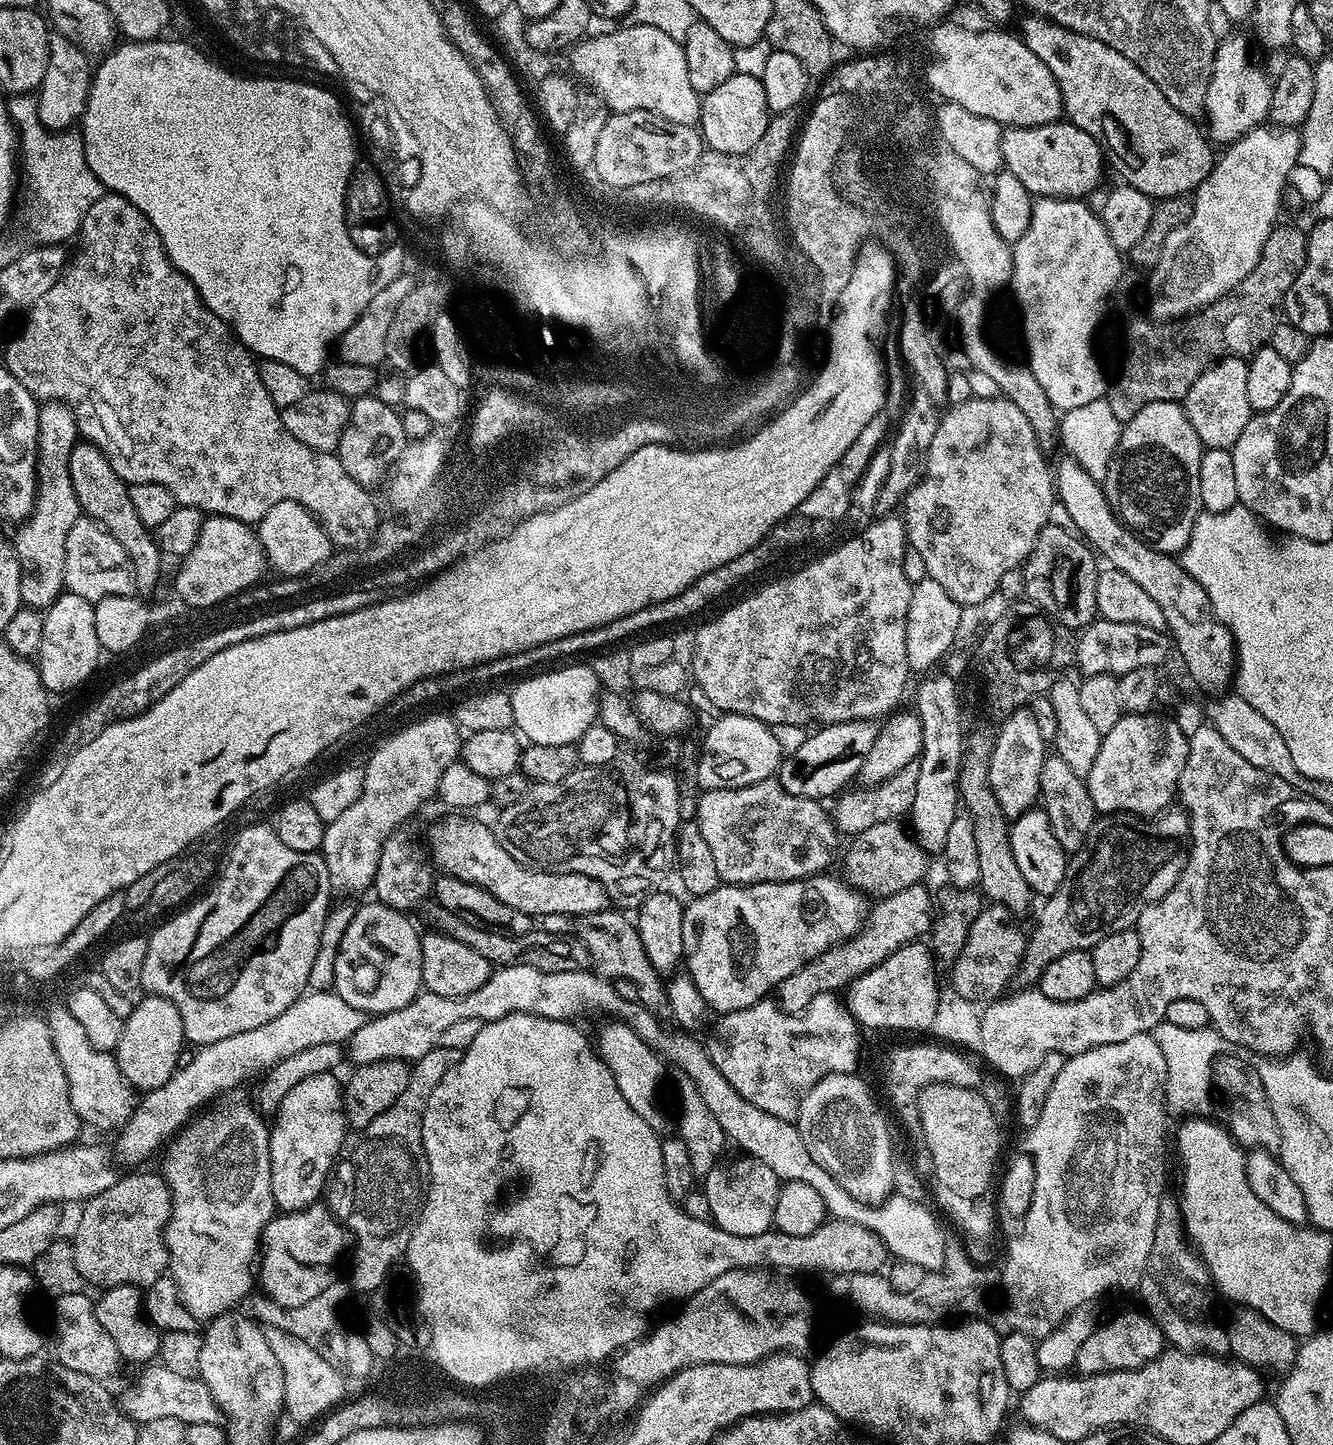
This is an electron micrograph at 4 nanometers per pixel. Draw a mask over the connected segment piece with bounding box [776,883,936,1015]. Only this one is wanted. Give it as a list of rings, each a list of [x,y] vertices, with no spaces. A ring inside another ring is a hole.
[[[918,883],[894,895],[881,897],[869,909],[869,916],[863,927],[851,940],[828,948],[780,983],[776,989],[776,1000],[780,1008],[787,1015],[801,1012],[818,994],[835,993],[845,989],[862,974],[868,973],[874,966],[888,959],[894,951],[921,939],[922,935],[925,937],[934,923],[936,906],[933,895],[931,898],[924,887],[923,883]]]

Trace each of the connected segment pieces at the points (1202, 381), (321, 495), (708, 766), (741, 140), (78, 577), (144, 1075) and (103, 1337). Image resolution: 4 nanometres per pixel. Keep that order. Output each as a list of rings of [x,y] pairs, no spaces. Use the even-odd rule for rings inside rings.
[[[1228,356],[1211,364],[1203,374],[1190,386],[1184,396],[1182,407],[1186,418],[1190,418],[1190,426],[1194,426],[1194,434],[1198,434],[1201,445],[1205,449],[1232,449],[1238,442],[1242,430],[1252,420],[1254,415],[1250,404],[1247,384],[1247,359],[1238,356]]]
[[[106,192],[87,211],[80,238],[83,238],[83,242],[78,254],[75,258],[73,255],[66,264],[54,286],[27,309],[28,321],[25,322],[24,329],[4,350],[3,366],[25,386],[28,395],[36,397],[40,402],[64,403],[73,412],[79,435],[105,453],[115,474],[118,474],[118,478],[124,480],[126,485],[154,482],[158,486],[166,486],[166,490],[174,494],[177,505],[198,508],[201,513],[213,516],[229,516],[249,526],[260,521],[270,510],[270,506],[278,506],[278,502],[294,502],[302,505],[319,520],[333,549],[367,549],[373,541],[376,529],[380,527],[377,501],[368,497],[370,492],[367,487],[346,474],[345,467],[336,454],[310,450],[310,446],[302,446],[302,442],[298,442],[298,438],[294,438],[294,434],[286,430],[280,417],[281,409],[277,408],[270,394],[266,394],[266,386],[262,386],[260,370],[252,353],[236,339],[236,333],[224,320],[214,315],[202,302],[193,283],[173,266],[161,246],[159,234],[150,227],[145,215],[119,192]]]
[[[729,712],[719,717],[708,728],[699,745],[698,782],[704,790],[726,790],[754,786],[754,782],[771,780],[780,771],[786,748],[780,745],[773,729],[753,716]]]
[[[737,70],[730,78],[726,78],[726,82],[721,82],[714,90],[703,93],[698,127],[705,145],[711,151],[722,154],[746,154],[746,150],[751,150],[758,138],[766,134],[766,126],[770,123],[766,90],[759,75],[749,72]]]
[[[81,515],[80,520],[70,526],[70,534],[66,534],[64,586],[67,591],[78,594],[78,598],[93,602],[107,596],[130,596],[137,591],[132,564],[126,550],[112,533],[87,515]]]
[[[145,995],[143,999],[135,1001],[132,1013],[125,1019],[122,1038],[118,1038],[114,1055],[118,1070],[122,1070],[133,1089],[146,1093],[162,1086],[162,1082],[175,1074],[181,1063],[180,1051],[186,1048],[186,1041],[182,1018],[172,1000],[150,995]]]
[[[87,1291],[78,1294],[62,1294],[55,1297],[51,1301],[52,1304],[52,1336],[56,1339],[56,1356],[55,1359],[70,1370],[78,1370],[78,1374],[86,1374],[90,1378],[104,1382],[116,1372],[116,1367],[122,1364],[120,1355],[118,1354],[118,1346],[114,1346],[110,1334],[106,1334],[106,1330],[102,1326],[102,1322],[98,1322],[96,1317],[96,1306],[93,1297],[88,1297]]]

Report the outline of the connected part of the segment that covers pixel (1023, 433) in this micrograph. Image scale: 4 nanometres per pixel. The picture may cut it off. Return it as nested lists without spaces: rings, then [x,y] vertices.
[[[973,398],[948,411],[952,412],[941,415],[934,442],[930,442],[923,475],[907,489],[902,519],[911,551],[920,555],[927,579],[938,582],[954,602],[968,606],[995,597],[1002,574],[1025,563],[1039,532],[1050,523],[1048,515],[1058,497],[1053,469],[1044,461],[1046,452],[1040,448],[1026,414],[1014,402]]]

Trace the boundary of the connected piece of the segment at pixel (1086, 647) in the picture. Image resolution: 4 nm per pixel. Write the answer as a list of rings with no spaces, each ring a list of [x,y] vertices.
[[[1099,618],[1092,621],[1088,627],[1079,633],[1080,641],[1074,644],[1076,649],[1075,667],[1081,668],[1084,676],[1097,676],[1098,674],[1106,674],[1107,676],[1115,676],[1117,678],[1130,674],[1130,670],[1138,670],[1139,668],[1155,668],[1161,667],[1160,663],[1168,656],[1168,651],[1173,651],[1174,645],[1167,631],[1159,632],[1158,630],[1150,630],[1150,626],[1138,626],[1134,622],[1110,622],[1109,620],[1101,620]]]

